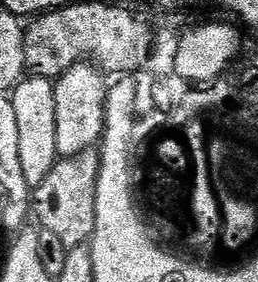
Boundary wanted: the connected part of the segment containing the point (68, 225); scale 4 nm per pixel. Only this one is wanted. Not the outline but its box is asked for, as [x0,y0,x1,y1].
[30,149,100,249]

